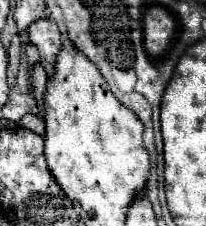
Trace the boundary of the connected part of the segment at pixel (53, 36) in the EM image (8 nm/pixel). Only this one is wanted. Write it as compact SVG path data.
M39 18L37 22L33 22L33 26L29 26L29 40L39 50L41 64L45 66L47 74L53 74L55 56L61 48L61 34L55 20Z

